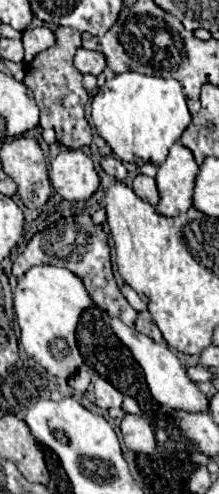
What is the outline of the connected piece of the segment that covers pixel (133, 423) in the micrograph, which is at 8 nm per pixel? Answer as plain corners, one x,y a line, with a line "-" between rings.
128,414
122,420
122,438
128,450
134,450
138,454
152,454
156,450
156,438
150,428
150,424
134,414

